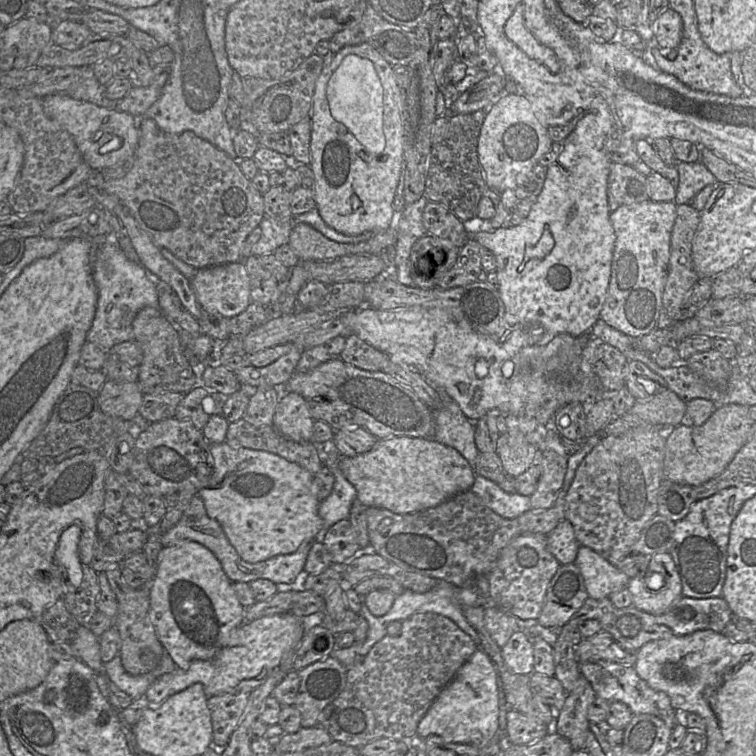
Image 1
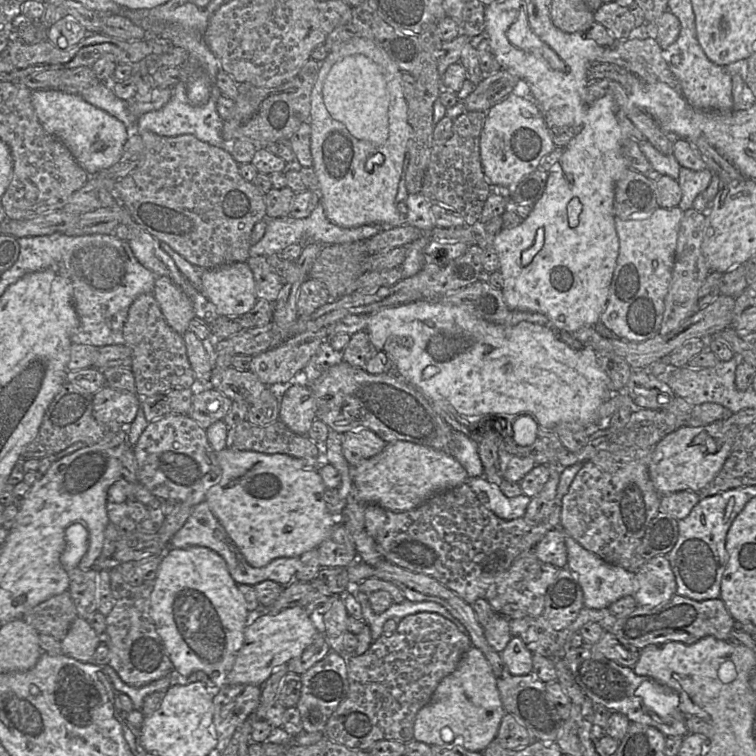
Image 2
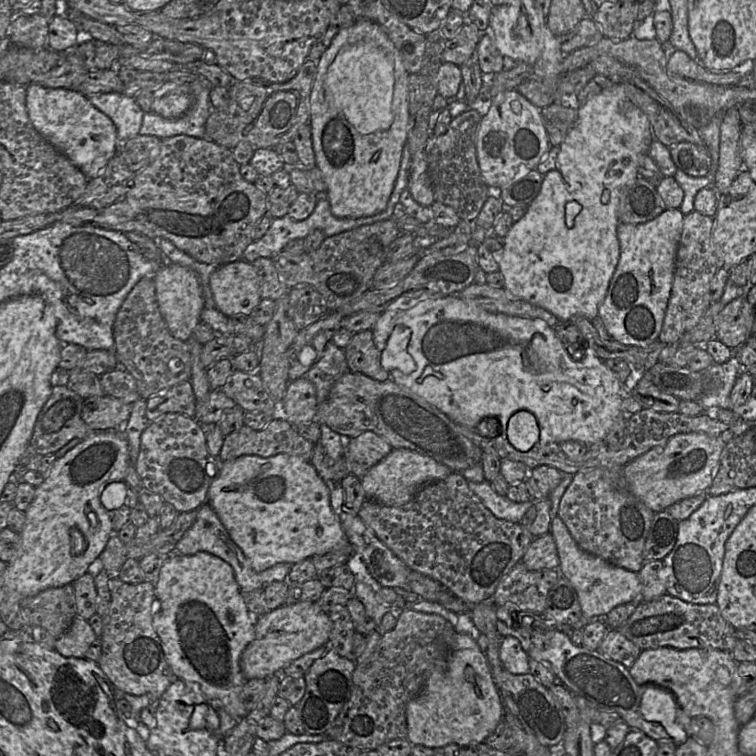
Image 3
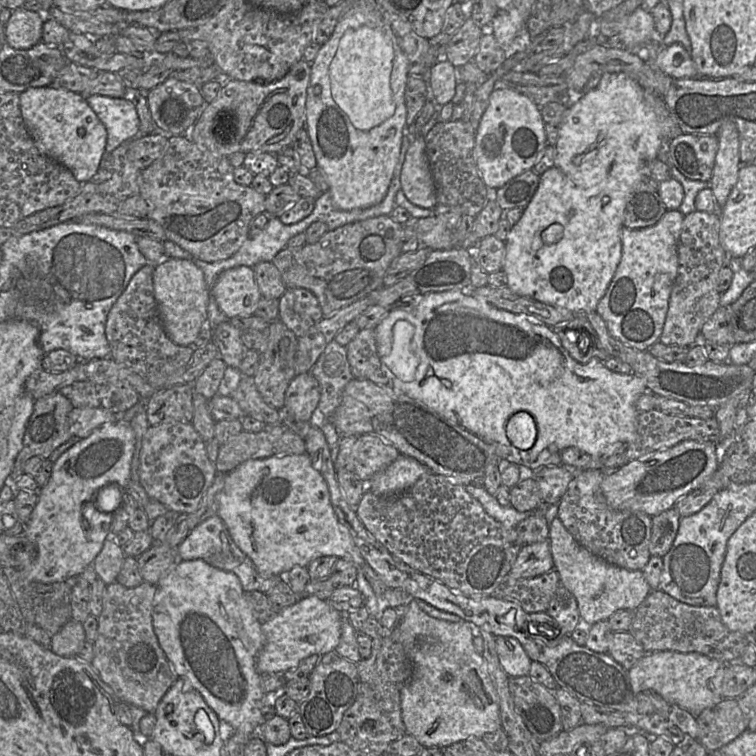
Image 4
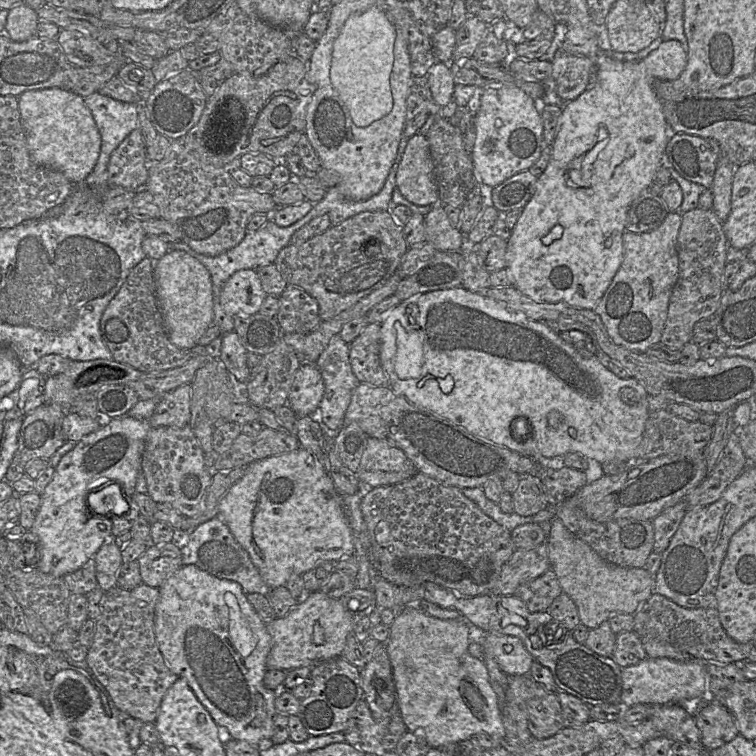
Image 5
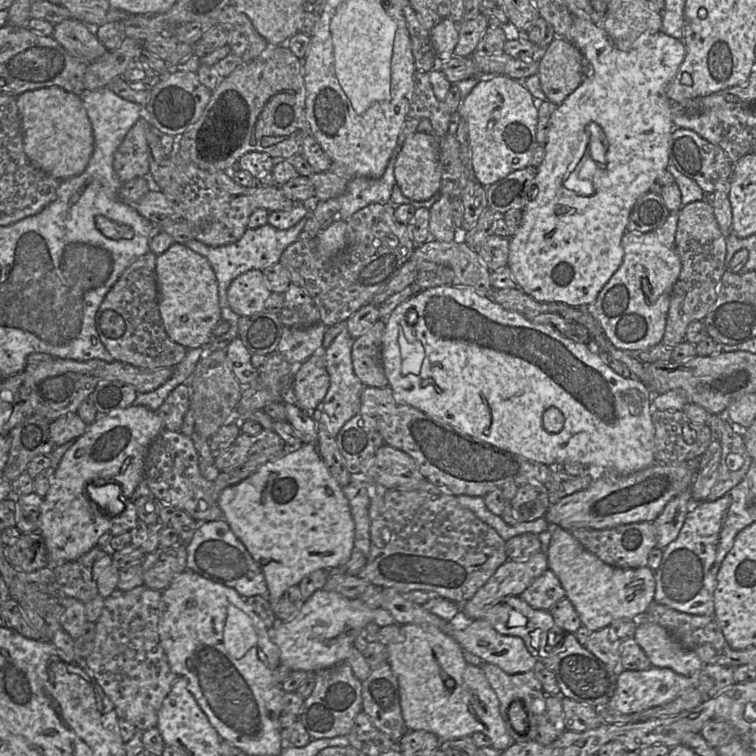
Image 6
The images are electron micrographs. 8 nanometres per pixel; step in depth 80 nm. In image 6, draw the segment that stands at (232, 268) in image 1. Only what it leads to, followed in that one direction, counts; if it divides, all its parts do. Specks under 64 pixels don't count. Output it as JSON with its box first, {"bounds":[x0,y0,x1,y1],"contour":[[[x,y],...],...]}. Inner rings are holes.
{"bounds":[227,270,271,316],"contour":[[[249,270],[235,278],[228,287],[227,300],[232,311],[241,316],[251,316],[264,311],[265,302],[271,292],[266,285],[264,274],[260,270]]]}

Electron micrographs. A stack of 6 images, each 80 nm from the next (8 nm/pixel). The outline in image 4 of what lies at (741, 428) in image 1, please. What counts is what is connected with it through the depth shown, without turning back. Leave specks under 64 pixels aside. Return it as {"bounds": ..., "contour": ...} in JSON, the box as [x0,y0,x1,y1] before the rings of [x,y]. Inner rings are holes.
{"bounds":[601,440,722,517],"contour":[[[685,440],[666,450],[650,453],[642,458],[633,460],[618,470],[603,470],[604,479],[601,483],[601,491],[607,504],[612,509],[640,511],[654,517],[673,508],[680,499],[711,479],[718,470],[721,461],[722,453],[719,453],[719,444]]]}

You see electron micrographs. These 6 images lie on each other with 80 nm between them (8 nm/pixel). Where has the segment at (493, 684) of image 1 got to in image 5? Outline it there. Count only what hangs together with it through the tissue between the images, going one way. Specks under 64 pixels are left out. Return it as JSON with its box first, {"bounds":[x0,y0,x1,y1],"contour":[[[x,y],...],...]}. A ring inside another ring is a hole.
{"bounds":[385,604,505,748],"contour":[[[407,604],[396,614],[385,641],[397,693],[397,705],[409,732],[422,736],[431,748],[467,740],[478,733],[487,733],[495,739],[505,738],[505,728],[498,698],[489,682],[483,660],[468,652],[470,628],[463,620],[441,620],[431,617],[416,604]]]}

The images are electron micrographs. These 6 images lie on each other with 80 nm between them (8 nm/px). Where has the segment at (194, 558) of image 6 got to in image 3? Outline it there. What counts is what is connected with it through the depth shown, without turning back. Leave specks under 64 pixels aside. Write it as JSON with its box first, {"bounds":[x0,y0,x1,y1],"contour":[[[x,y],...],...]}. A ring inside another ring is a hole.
{"bounds":[175,503,292,593],"contour":[[[204,503],[197,509],[195,522],[184,533],[175,548],[181,555],[193,555],[203,551],[226,561],[233,568],[235,579],[241,588],[241,593],[242,591],[263,589],[264,586],[274,581],[284,581],[292,567],[290,563],[278,563],[262,572],[256,572],[241,548],[231,539],[228,531],[209,503]]]}

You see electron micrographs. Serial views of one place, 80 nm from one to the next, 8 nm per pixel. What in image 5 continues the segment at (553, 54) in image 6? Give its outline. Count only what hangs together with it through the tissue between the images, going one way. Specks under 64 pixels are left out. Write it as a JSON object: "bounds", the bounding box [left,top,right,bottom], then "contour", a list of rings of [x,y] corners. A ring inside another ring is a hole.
{"bounds":[551,49,596,101],"contour":[[[560,49],[552,60],[551,78],[556,83],[556,91],[564,101],[572,101],[588,87],[591,71],[596,64],[582,54],[567,54]]]}

